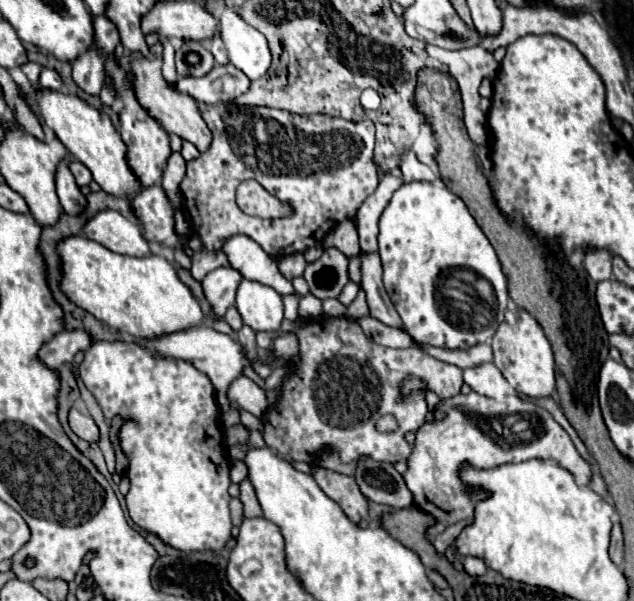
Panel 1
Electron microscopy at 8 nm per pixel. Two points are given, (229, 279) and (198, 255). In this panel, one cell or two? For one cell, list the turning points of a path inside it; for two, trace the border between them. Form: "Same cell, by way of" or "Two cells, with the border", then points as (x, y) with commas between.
Two cells, with the border (201, 281), (210, 272), (212, 272), (212, 270), (216, 270), (216, 268), (220, 268), (220, 266), (230, 266)

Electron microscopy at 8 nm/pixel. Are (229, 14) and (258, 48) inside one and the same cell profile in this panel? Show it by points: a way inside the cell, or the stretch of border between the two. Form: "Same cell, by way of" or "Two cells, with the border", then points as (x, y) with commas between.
Same cell, by way of (240, 32)

